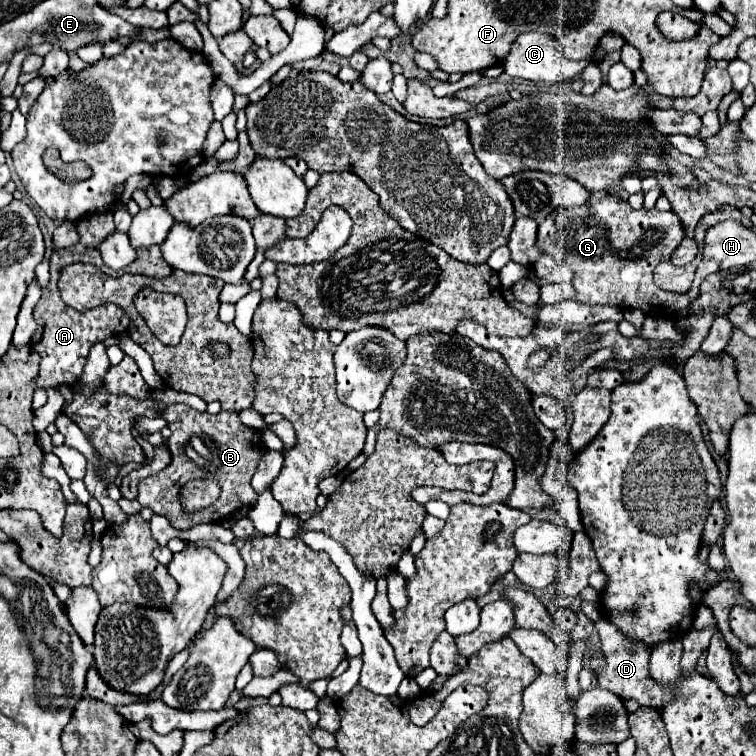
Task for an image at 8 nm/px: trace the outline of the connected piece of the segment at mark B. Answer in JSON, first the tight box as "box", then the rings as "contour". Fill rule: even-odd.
{"box":[137,403,263,529],"contour":[[[177,403],[171,405],[161,417],[167,419],[167,427],[173,433],[167,439],[173,461],[161,473],[151,475],[139,483],[137,501],[143,507],[151,507],[157,515],[167,517],[175,529],[191,529],[199,523],[223,521],[223,517],[235,513],[239,505],[251,505],[257,501],[257,493],[251,489],[251,477],[257,469],[259,457],[263,455],[263,443],[257,433],[251,435],[251,427],[241,425],[237,413],[231,411],[221,411],[219,415],[199,413],[189,405]],[[195,477],[217,477],[221,481],[223,493],[211,507],[189,515],[183,513],[179,505],[179,489],[181,485],[185,485]]]}

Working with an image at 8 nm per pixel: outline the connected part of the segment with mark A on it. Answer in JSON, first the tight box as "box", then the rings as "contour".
{"box":[31,243,173,389],"contour":[[[81,243],[73,245],[73,247],[65,247],[65,249],[53,249],[53,255],[51,255],[51,279],[49,279],[41,299],[33,307],[33,319],[37,323],[37,329],[35,329],[33,337],[31,337],[31,345],[41,355],[41,367],[39,367],[39,377],[37,377],[35,389],[49,389],[49,387],[57,387],[57,385],[63,385],[63,383],[75,383],[83,373],[83,367],[87,363],[87,353],[89,353],[91,345],[95,341],[105,341],[111,335],[123,335],[127,331],[127,327],[129,327],[129,315],[121,307],[115,307],[113,303],[105,303],[105,305],[99,305],[95,309],[89,309],[89,311],[81,313],[81,311],[75,311],[75,309],[67,307],[61,301],[57,281],[59,281],[61,269],[67,267],[67,265],[73,265],[73,263],[98,265],[100,271],[112,277],[121,277],[126,273],[149,275],[149,277],[167,277],[173,271],[163,261],[161,249],[157,245],[151,247],[151,249],[139,249],[139,259],[133,261],[129,267],[119,271],[114,271],[105,266],[97,249],[87,249]]]}

